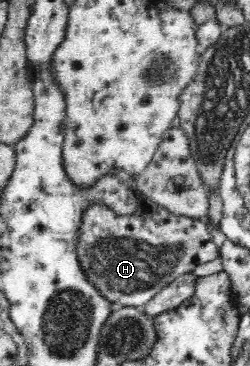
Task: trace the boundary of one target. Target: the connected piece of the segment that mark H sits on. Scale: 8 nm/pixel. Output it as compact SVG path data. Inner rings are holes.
M146 198L141 199L138 209L129 216L114 216L112 212L108 212L108 208L100 204L91 205L85 211L80 228L80 262L86 267L90 281L94 281L98 289L106 294L106 298L115 301L119 307L144 307L174 279L194 272L198 265L210 264L219 257L220 248L214 244L209 222L204 223L200 218L170 213L166 208Z

